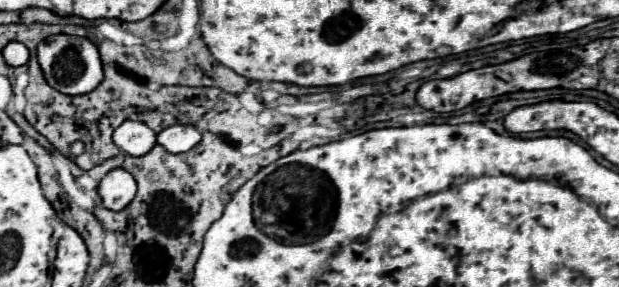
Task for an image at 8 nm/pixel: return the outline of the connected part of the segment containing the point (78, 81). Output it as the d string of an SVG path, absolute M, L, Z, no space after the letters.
M64 33L50 35L38 45L38 61L40 61L40 67L44 71L48 85L60 93L66 93L66 95L90 93L104 79L100 53L96 49L96 45L86 37L64 35Z

